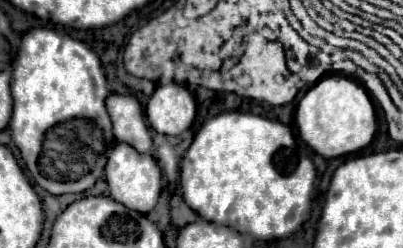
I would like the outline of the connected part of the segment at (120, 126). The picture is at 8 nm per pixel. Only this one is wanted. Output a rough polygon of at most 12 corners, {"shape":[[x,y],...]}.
{"shape":[[112,93],[106,109],[116,141],[138,153],[152,135],[136,97]]}

